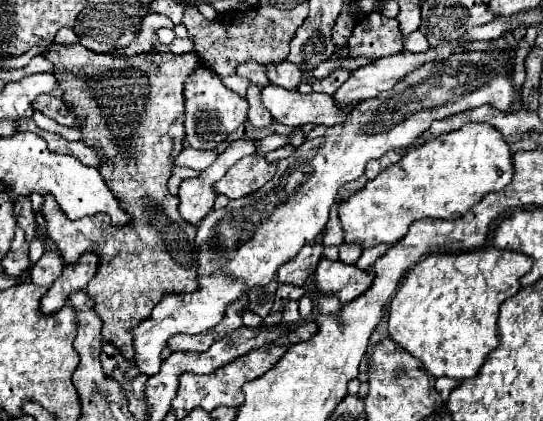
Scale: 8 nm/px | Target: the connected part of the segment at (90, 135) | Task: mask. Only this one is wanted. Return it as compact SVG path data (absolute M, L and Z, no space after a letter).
M52 43L44 53L48 61L54 63L54 75L64 91L62 99L68 105L70 113L80 121L82 143L90 145L96 155L100 157L100 175L104 183L110 187L114 197L130 217L130 225L112 225L104 221L102 215L84 217L78 221L70 221L64 217L60 205L56 205L54 197L44 193L42 199L42 217L46 221L46 233L62 251L66 263L76 263L84 253L92 251L100 257L98 271L94 279L88 281L88 297L94 301L96 315L104 321L102 337L104 341L114 343L126 359L132 359L132 335L130 329L136 327L140 321L150 317L154 305L162 299L164 293L192 293L198 289L196 285L196 249L194 249L194 235L196 227L188 225L178 213L178 197L170 197L168 191L168 177L174 167L176 155L182 151L184 141L184 81L196 67L208 67L198 53L188 51L182 55L176 53L160 53L148 51L138 53L132 57L126 55L110 55L110 53L96 53L86 49L80 43L60 45Z

